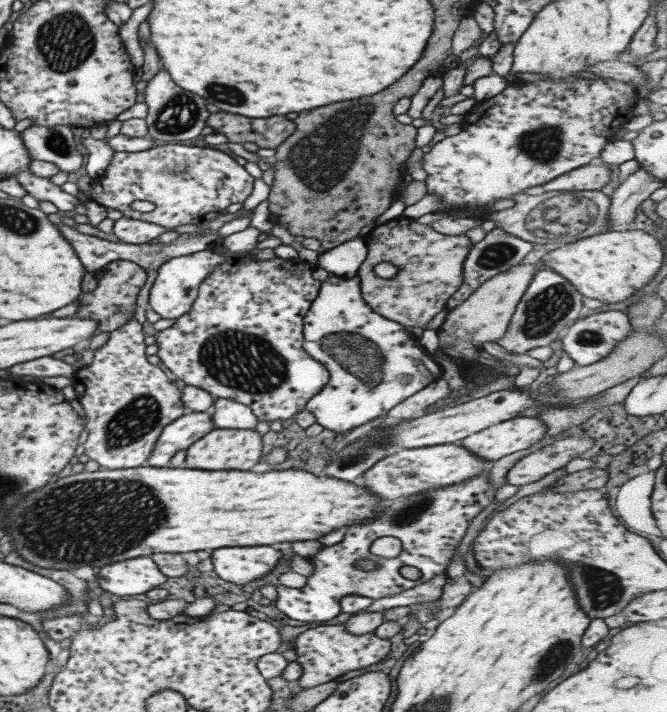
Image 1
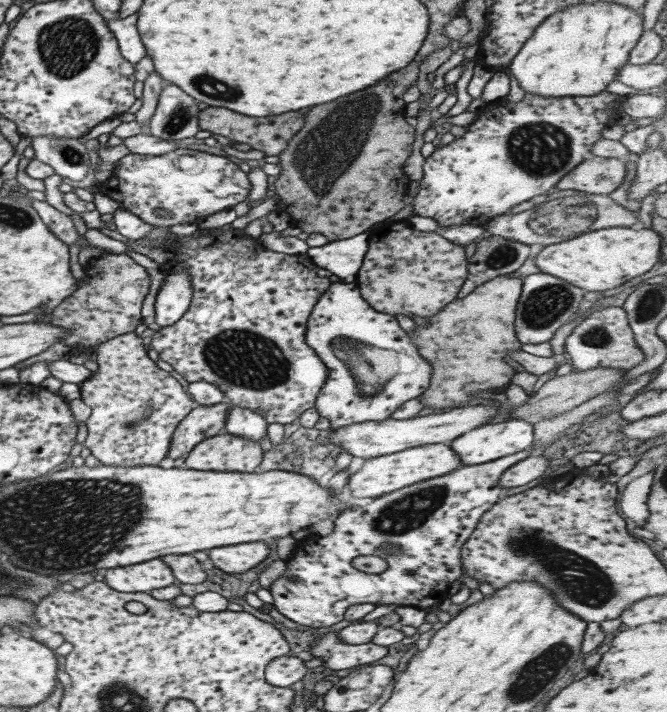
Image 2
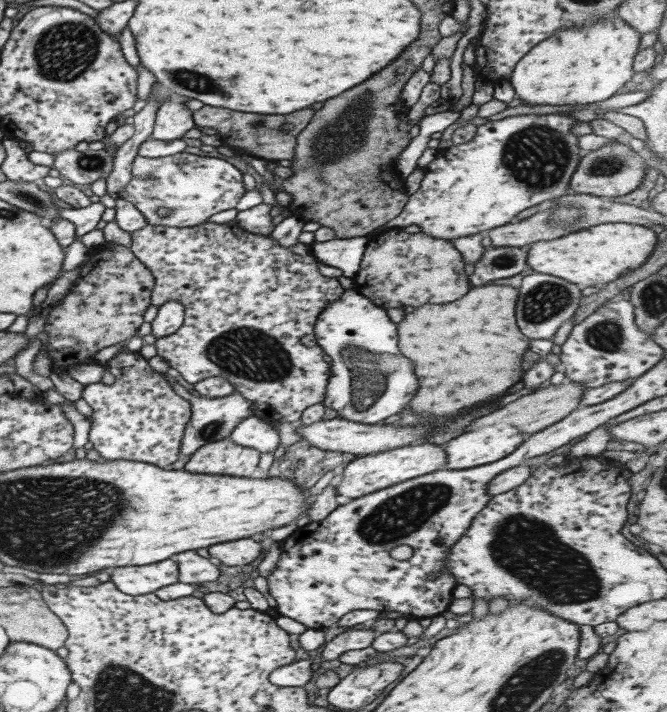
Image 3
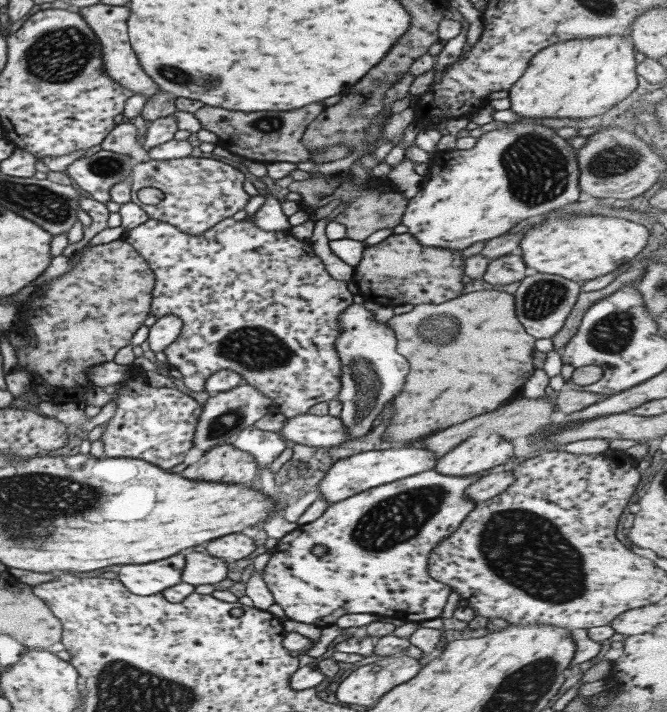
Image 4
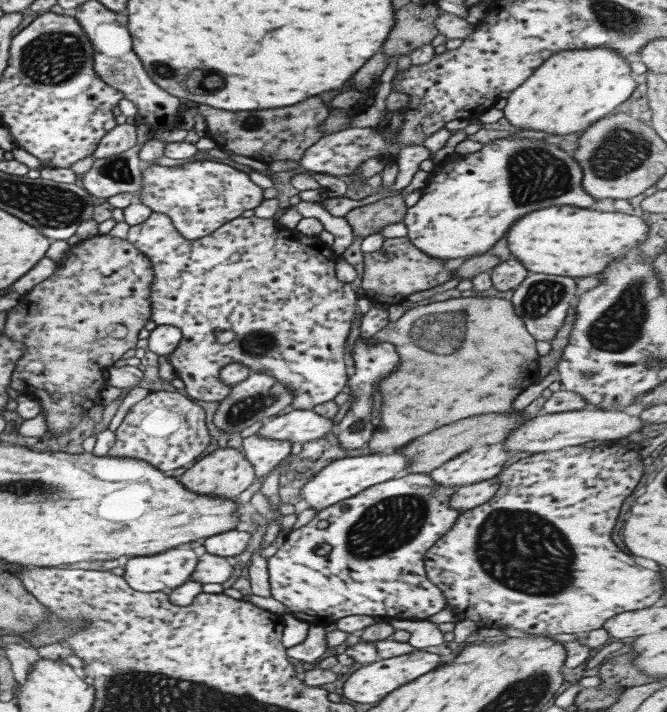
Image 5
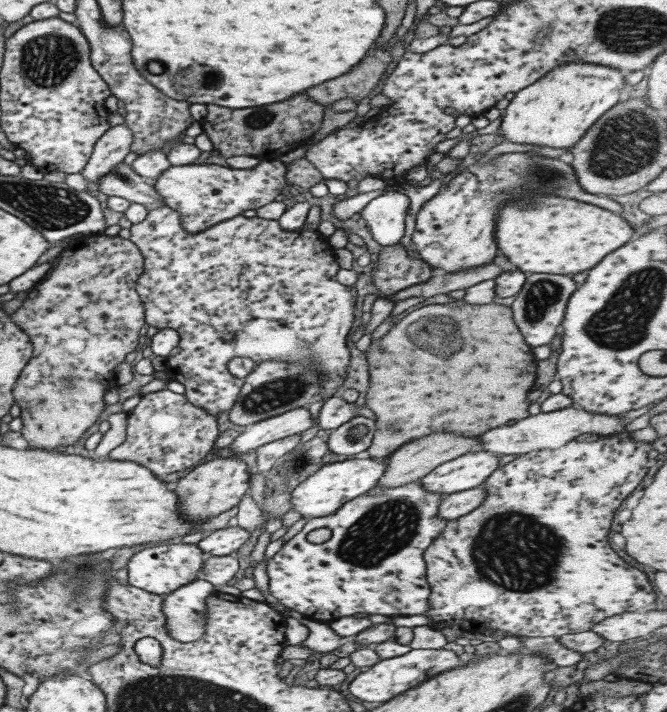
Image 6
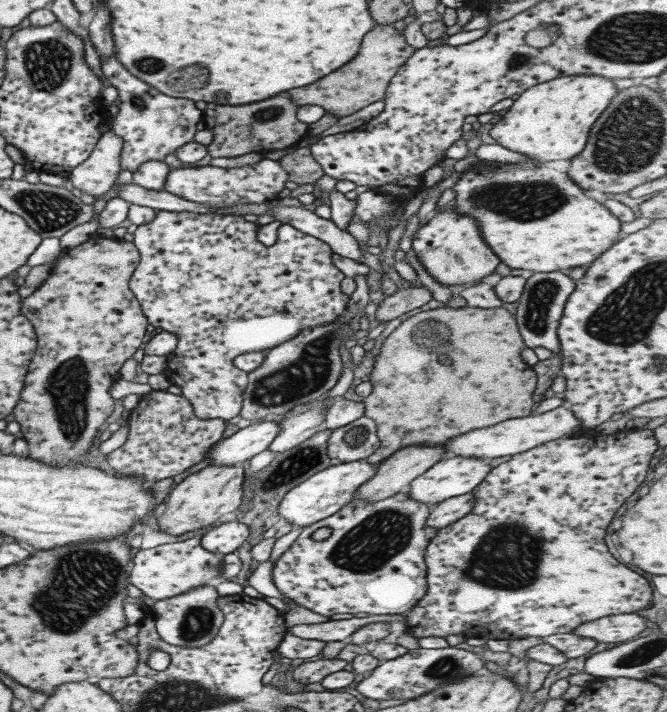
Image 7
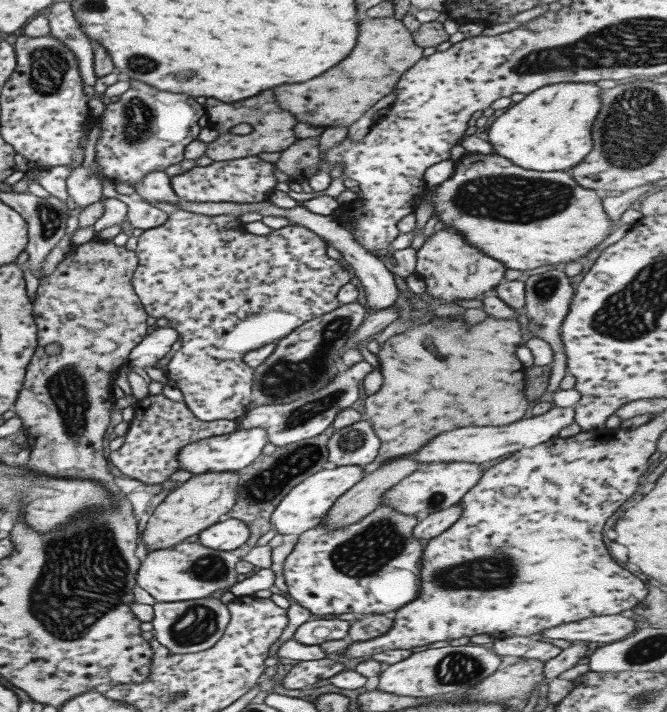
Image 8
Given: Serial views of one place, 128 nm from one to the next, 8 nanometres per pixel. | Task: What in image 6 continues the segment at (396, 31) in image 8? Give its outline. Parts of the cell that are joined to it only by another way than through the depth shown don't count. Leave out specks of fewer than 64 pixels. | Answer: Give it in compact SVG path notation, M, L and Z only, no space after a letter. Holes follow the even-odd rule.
M385 46L371 48L365 58L347 74L333 78L329 82L323 82L319 86L313 86L307 90L307 96L321 106L332 104L339 98L349 98L355 103L365 98L371 89L377 84L379 77L391 60L390 49Z

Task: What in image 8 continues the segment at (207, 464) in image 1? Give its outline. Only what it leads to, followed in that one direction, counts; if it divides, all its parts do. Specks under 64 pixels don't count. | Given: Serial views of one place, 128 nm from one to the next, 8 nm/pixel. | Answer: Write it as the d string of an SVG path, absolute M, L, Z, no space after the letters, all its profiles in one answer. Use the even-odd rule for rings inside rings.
M236 471L225 472L208 472L194 474L185 482L175 484L171 487L163 500L154 508L152 515L148 518L141 535L141 542L145 545L146 552L159 550L175 546L178 542L184 541L185 538L198 534L208 526L219 522L219 517L228 513L236 500L236 486L238 474Z

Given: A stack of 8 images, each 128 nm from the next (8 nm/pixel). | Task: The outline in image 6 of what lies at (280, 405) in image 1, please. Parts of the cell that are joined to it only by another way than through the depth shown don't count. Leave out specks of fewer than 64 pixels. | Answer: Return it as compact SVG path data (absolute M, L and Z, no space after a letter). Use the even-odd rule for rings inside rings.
M165 205L160 207L153 206L149 208L146 217L137 224L131 225L129 228L129 240L138 248L143 259L143 270L135 281L134 289L137 291L144 310L145 323L157 329L171 329L177 332L179 343L178 347L172 354L164 359L163 372L171 381L178 382L184 386L185 398L210 415L215 416L217 412L229 410L233 406L233 402L238 395L239 381L227 371L227 364L232 358L248 358L255 363L265 360L276 360L276 362L299 362L302 358L310 358L313 362L313 369L321 373L321 385L318 393L313 396L312 400L321 400L338 395L341 390L341 383L345 379L345 366L349 360L350 354L345 346L345 338L347 332L353 324L353 309L355 304L356 290L351 286L342 285L336 281L336 272L340 269L335 261L333 248L316 230L295 229L285 230L278 225L276 220L263 220L262 218L251 217L246 218L242 215L225 219L213 226L205 227L205 230L199 230L191 234L185 232L180 223L177 221L175 210L171 210ZM227 333L233 333L230 342L224 342L221 337Z

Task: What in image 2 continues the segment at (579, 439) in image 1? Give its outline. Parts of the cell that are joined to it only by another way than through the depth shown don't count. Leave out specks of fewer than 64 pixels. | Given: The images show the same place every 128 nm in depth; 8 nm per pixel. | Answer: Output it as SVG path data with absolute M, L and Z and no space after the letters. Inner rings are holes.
M529 455L524 459L519 460L515 464L508 466L499 477L499 486L506 490L514 486L523 486L535 478L539 478L547 466L549 466L551 459L545 456Z

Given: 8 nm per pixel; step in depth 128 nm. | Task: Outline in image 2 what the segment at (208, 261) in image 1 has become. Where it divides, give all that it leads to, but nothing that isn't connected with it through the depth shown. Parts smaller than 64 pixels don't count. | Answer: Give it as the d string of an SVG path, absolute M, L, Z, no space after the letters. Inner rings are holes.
M179 271L169 273L155 295L155 324L160 328L173 325L189 307L192 286L189 273Z

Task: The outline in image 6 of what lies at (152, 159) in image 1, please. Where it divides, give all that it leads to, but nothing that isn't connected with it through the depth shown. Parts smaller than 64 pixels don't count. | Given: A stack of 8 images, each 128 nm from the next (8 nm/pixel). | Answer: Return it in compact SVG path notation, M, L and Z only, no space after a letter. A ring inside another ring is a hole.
M278 158L261 160L251 169L233 169L217 164L169 165L150 183L162 204L176 211L181 228L193 234L240 215L245 210L255 210L269 204L284 185L285 170L286 167Z

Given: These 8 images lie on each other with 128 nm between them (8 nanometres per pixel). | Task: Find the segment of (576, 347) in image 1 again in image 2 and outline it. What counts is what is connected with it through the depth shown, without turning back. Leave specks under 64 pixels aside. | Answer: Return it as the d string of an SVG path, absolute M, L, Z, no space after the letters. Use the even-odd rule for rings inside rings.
M605 307L589 314L571 330L565 338L564 354L573 372L583 372L600 368L621 370L623 374L637 368L643 360L642 350L634 342L633 334L627 321L627 314L621 307Z

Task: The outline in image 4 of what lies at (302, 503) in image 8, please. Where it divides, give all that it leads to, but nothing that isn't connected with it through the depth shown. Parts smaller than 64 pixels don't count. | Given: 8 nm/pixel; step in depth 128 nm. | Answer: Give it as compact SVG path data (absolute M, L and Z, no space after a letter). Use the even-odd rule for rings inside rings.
M417 445L398 447L397 450L369 450L352 454L347 458L338 459L329 467L329 470L326 470L326 473L317 484L318 498L330 503L345 500L345 498L364 490L434 468L435 460L433 452L423 450Z

